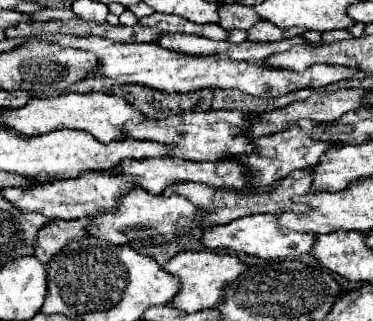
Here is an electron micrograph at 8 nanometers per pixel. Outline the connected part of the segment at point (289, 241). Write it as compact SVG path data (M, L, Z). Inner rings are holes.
M255 214L255 216L247 216L247 218L237 218L229 224L221 224L221 226L211 226L201 234L201 244L207 250L231 250L237 254L249 254L249 256L257 256L263 260L281 260L281 258L297 258L301 254L311 252L313 244L315 244L315 236L313 234L305 234L305 232L293 232L283 228L277 222L275 214Z

